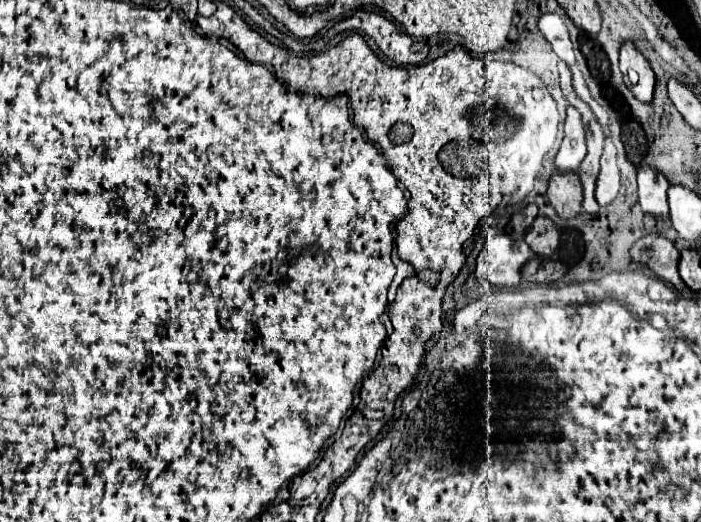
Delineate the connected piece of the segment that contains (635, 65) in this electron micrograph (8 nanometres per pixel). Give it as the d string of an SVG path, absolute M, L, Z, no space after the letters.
M626 41L620 47L620 69L626 77L628 87L634 93L634 97L644 103L650 103L652 93L654 93L654 83L656 83L654 71L650 67L650 63L646 61L646 57L630 41Z

